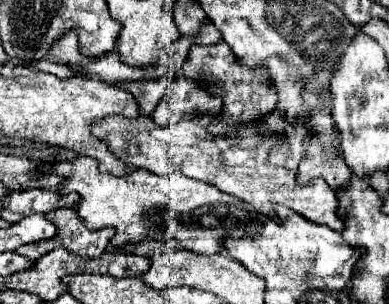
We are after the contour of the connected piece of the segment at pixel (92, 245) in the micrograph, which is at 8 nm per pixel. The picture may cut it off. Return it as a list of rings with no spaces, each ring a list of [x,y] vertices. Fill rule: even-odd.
[[[59,208],[59,210],[53,210],[51,214],[47,214],[47,218],[51,222],[55,222],[55,226],[59,230],[57,236],[51,238],[51,240],[43,240],[43,242],[19,246],[17,248],[19,254],[25,254],[27,258],[39,260],[49,250],[55,250],[59,246],[65,246],[73,254],[95,258],[95,256],[99,256],[99,254],[105,252],[109,240],[115,234],[115,228],[87,230],[85,222],[77,214],[77,208]]]

